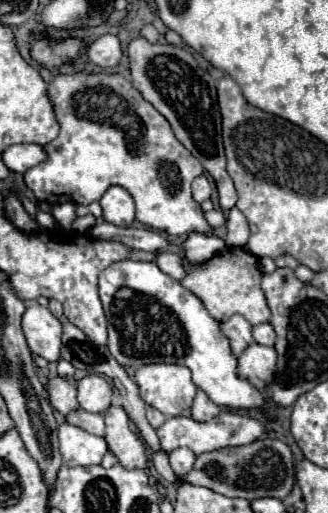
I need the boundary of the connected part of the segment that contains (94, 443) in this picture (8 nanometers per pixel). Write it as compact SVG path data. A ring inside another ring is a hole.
M70 423L60 425L58 437L60 437L60 453L68 467L98 465L108 451L108 445L102 437L90 435L88 431Z

